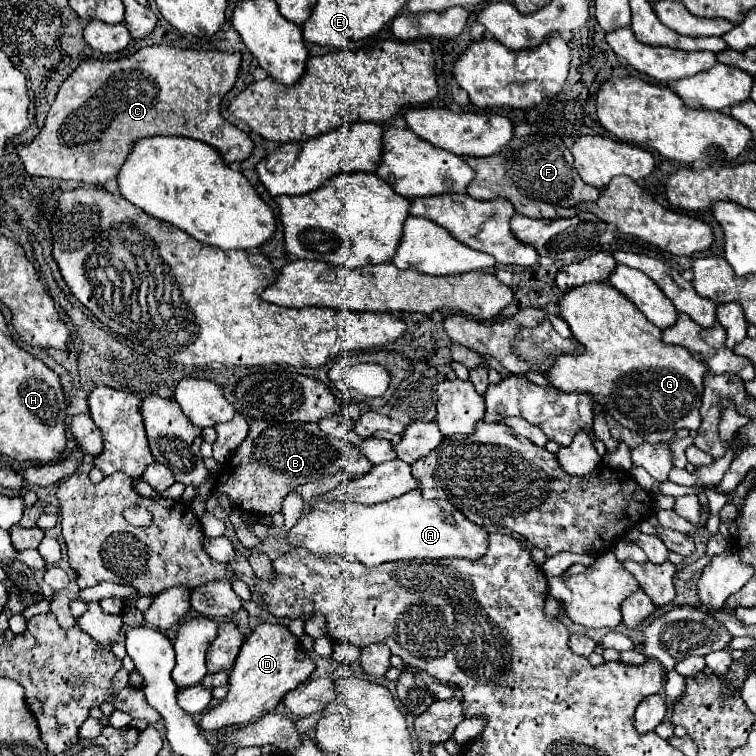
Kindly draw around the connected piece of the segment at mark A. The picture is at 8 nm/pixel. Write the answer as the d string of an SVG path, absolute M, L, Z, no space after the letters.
M421 490L403 494L389 502L365 506L359 502L317 500L313 510L303 514L289 530L291 546L307 548L317 556L349 556L373 568L393 560L415 558L481 558L487 550L487 532L467 520L445 500L425 500Z

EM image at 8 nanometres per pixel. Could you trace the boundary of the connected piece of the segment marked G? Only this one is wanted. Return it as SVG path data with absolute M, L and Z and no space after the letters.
M607 282L585 284L569 290L563 300L559 300L561 318L569 324L575 340L585 346L581 356L559 356L555 366L547 372L549 382L561 392L587 392L597 400L623 428L655 434L667 430L697 430L701 426L699 408L703 398L703 378L709 372L707 366L693 358L689 350L681 346L671 346L661 340L661 330L649 322L619 290Z

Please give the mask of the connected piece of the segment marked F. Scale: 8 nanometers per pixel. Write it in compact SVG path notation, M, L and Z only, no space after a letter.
M529 136L525 140L521 138L513 138L499 154L495 156L487 156L487 158L479 158L479 168L477 166L477 158L467 158L467 164L475 170L475 178L467 188L467 194L477 198L477 200L493 200L493 198L507 198L513 206L515 212L525 214L529 218L557 218L557 208L573 208L579 202L595 202L601 192L589 184L585 184L581 180L581 176L577 174L575 166L573 166L573 156L567 150L567 146L563 144L563 140L557 138L543 138L543 136Z

